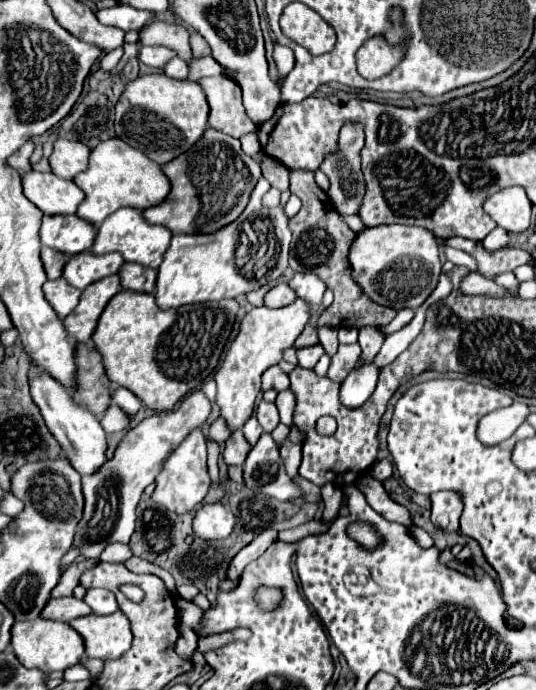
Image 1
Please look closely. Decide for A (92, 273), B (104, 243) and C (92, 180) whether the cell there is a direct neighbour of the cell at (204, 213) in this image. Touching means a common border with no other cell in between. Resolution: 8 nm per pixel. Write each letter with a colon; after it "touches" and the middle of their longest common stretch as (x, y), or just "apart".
A: apart
B: touches (156, 224)
C: touches (168, 191)

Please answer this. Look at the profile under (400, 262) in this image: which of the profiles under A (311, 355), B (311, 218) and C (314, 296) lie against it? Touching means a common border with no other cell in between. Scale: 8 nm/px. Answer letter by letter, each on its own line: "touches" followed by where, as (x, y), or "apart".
A: apart
B: touches (358, 285)
C: apart

